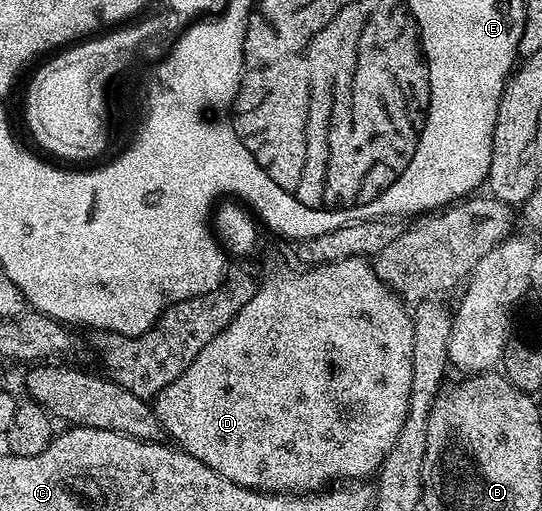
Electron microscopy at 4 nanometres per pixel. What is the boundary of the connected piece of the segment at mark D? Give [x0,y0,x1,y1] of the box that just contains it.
[155,258,414,494]

